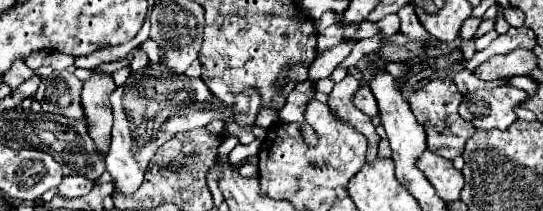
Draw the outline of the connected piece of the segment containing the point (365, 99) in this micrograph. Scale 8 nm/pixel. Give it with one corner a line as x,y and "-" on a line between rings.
361,86
361,90
355,94
355,106
361,112
367,112
367,116
375,116
379,112
377,100
375,100
375,96
373,96
369,86

